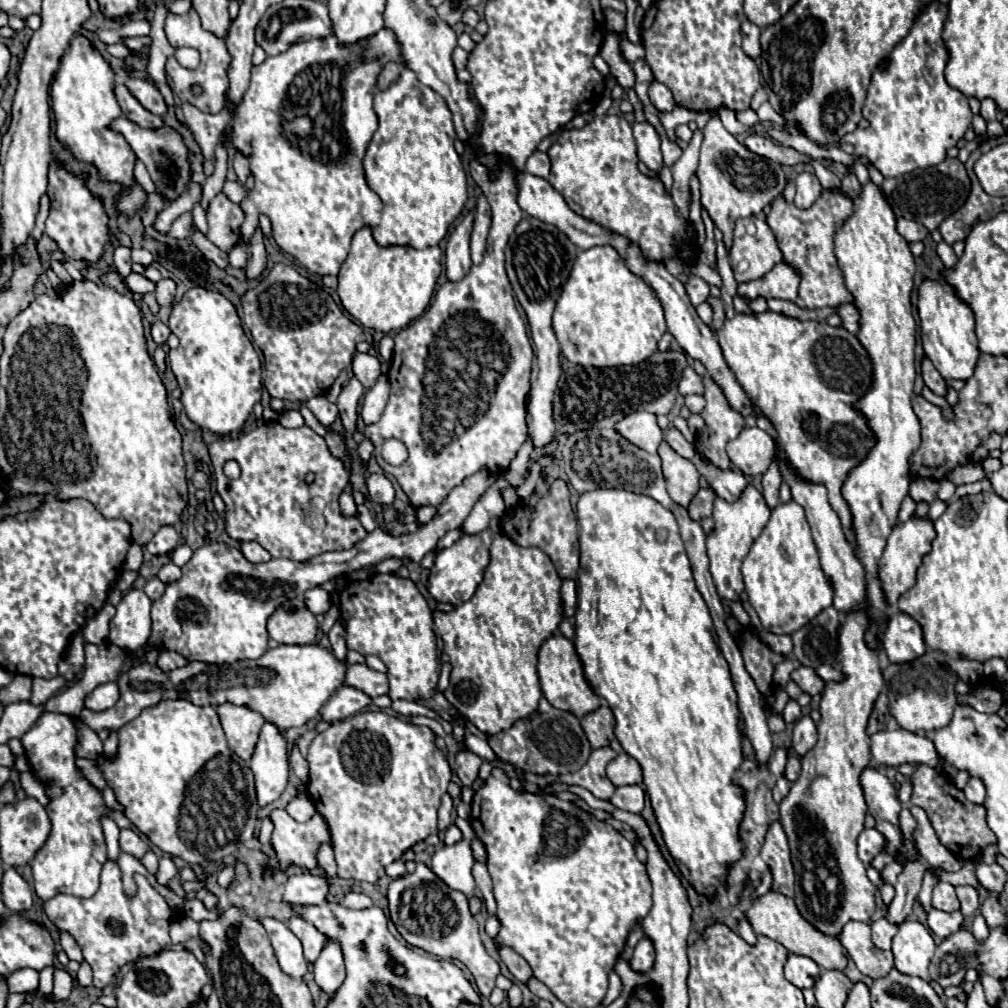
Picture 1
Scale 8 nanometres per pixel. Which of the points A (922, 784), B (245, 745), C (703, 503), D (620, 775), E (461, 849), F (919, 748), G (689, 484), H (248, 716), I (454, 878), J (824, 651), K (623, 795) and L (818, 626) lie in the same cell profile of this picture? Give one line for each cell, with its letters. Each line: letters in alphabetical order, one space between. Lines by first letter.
A
B H
C
D
E I
F
G
J L
K

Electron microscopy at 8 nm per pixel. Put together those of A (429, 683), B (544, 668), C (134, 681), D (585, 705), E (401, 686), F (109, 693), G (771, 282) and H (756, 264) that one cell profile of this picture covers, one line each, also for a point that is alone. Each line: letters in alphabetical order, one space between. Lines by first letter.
A E
B D
C
F
G
H

